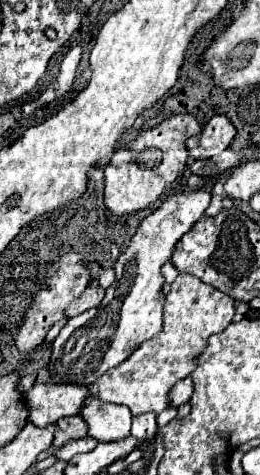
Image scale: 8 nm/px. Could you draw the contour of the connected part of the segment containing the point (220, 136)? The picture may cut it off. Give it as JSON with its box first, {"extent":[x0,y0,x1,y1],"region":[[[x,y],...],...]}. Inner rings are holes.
{"extent":[187,115,235,159],"region":[[[215,115],[205,127],[203,133],[187,141],[189,155],[193,159],[211,159],[231,145],[235,139],[235,125],[225,115]]]}

